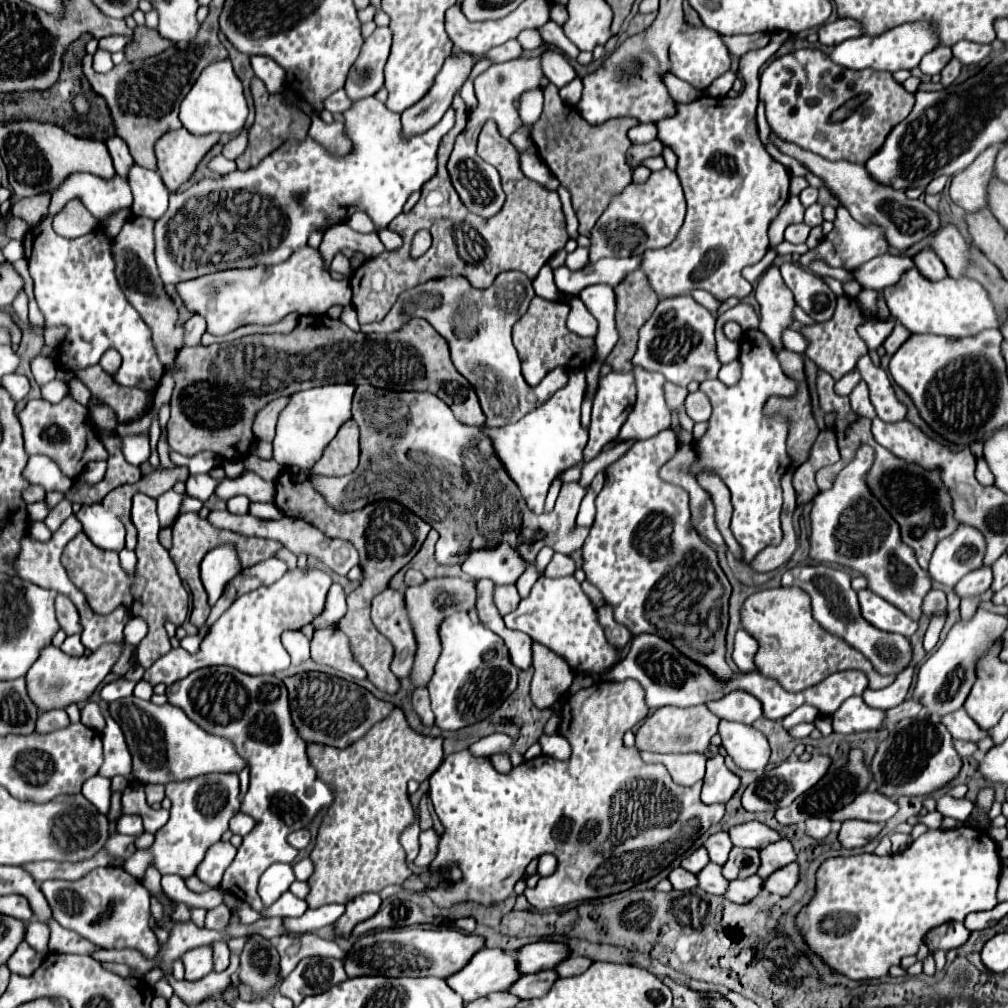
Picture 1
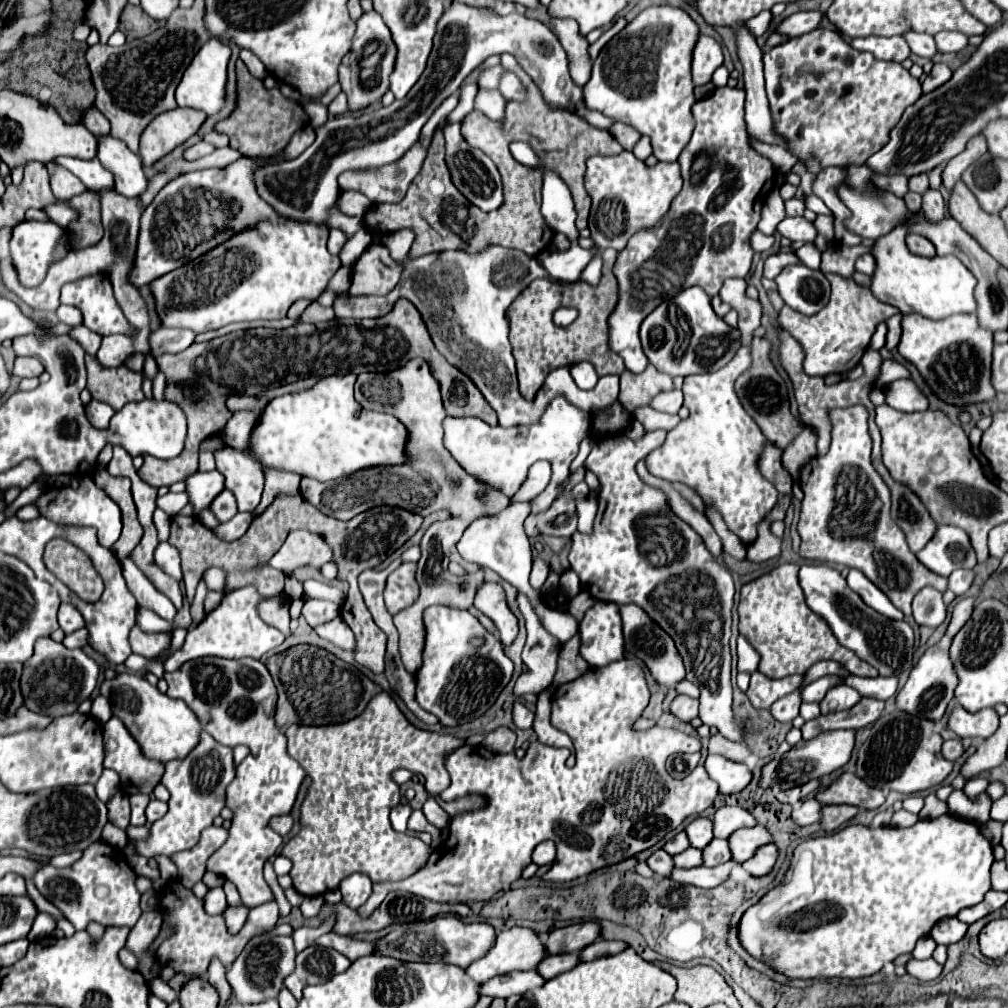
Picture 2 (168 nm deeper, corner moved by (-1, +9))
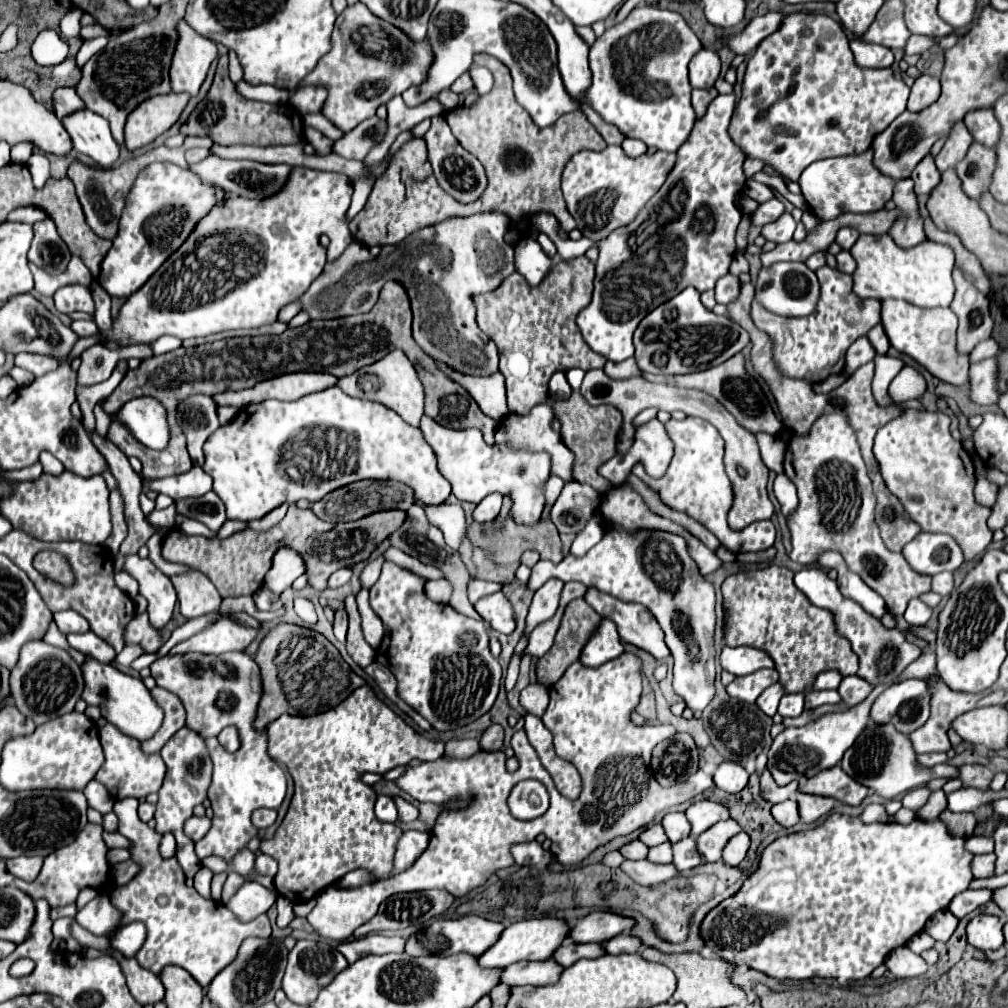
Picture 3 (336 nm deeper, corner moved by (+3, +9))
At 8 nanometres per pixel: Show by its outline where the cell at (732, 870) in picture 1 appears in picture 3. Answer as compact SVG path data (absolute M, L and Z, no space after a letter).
M686 837L678 843L672 843L672 865L678 869L678 871L686 871L686 869L692 869L696 865L702 863L702 857L698 855L696 851L696 843L692 837Z

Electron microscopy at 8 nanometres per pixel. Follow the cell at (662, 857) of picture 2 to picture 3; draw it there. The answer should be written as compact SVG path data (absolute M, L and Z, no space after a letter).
M636 839L636 841L630 841L628 845L620 847L618 851L624 855L624 859L644 859L648 847Z

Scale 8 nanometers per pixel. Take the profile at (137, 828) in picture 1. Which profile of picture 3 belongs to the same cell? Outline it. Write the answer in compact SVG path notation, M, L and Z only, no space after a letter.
M134 797L116 801L112 809L118 817L118 833L132 843L128 849L130 859L140 867L132 881L114 887L114 895L108 895L110 903L122 913L120 925L116 929L134 921L144 923L146 941L138 949L136 961L154 973L160 973L166 965L178 965L186 969L206 989L208 983L236 959L238 949L246 937L268 939L272 935L270 921L264 913L248 923L242 923L226 907L204 899L194 887L188 887L184 883L184 871L178 865L176 855L170 859L164 859L160 855L158 847L162 835L140 821L136 809L138 799Z

